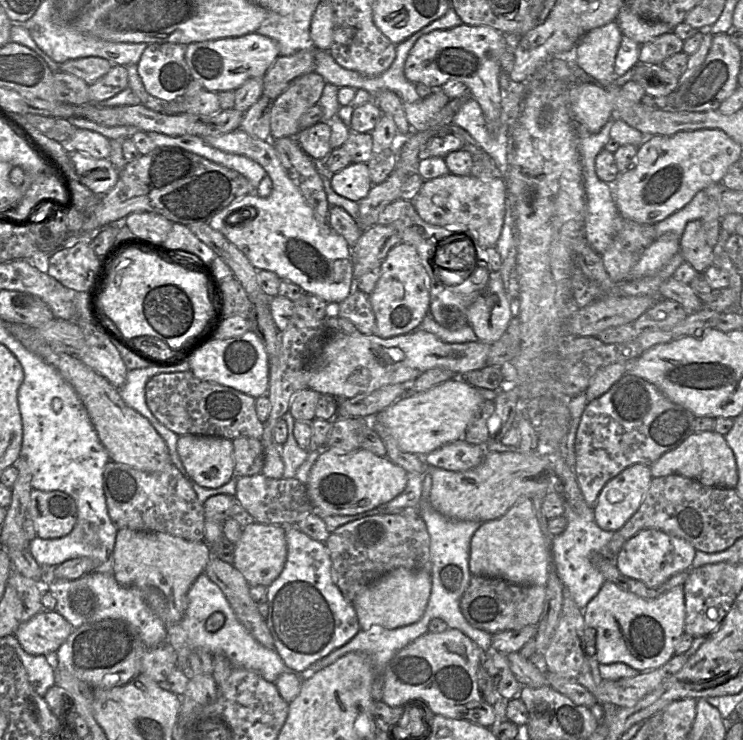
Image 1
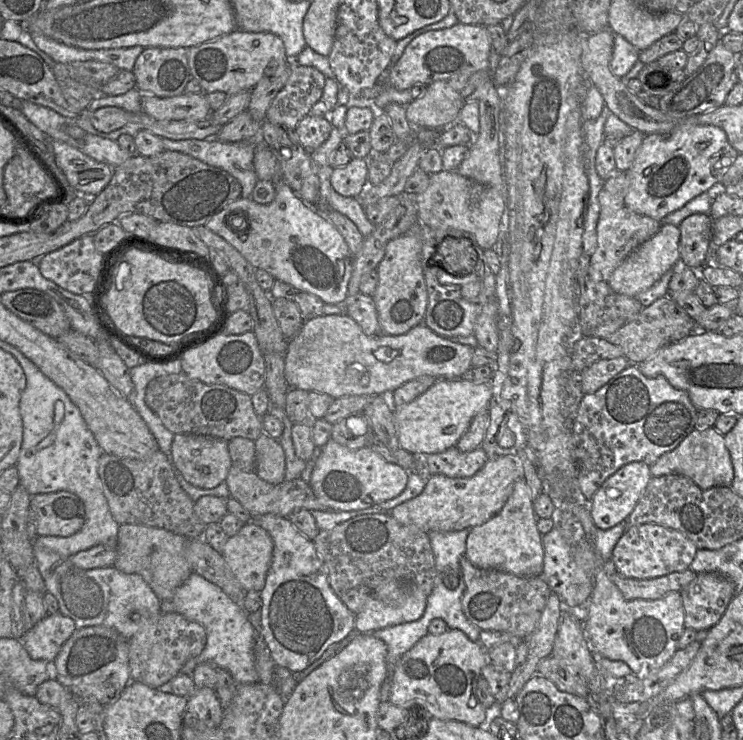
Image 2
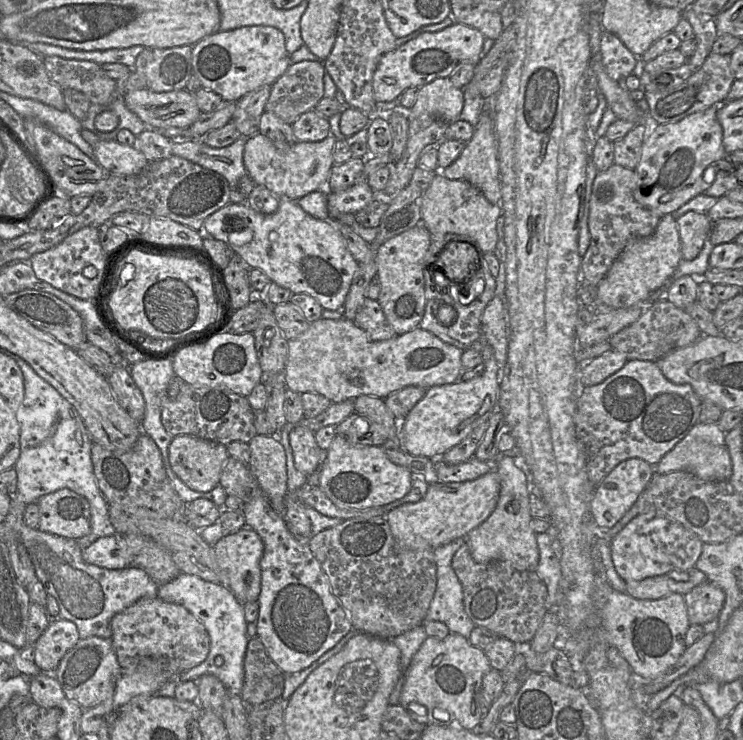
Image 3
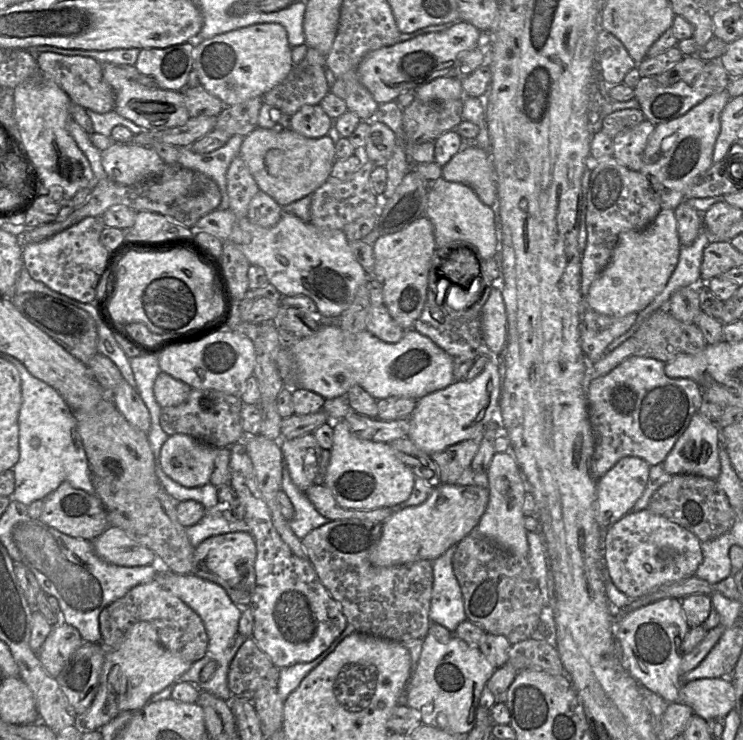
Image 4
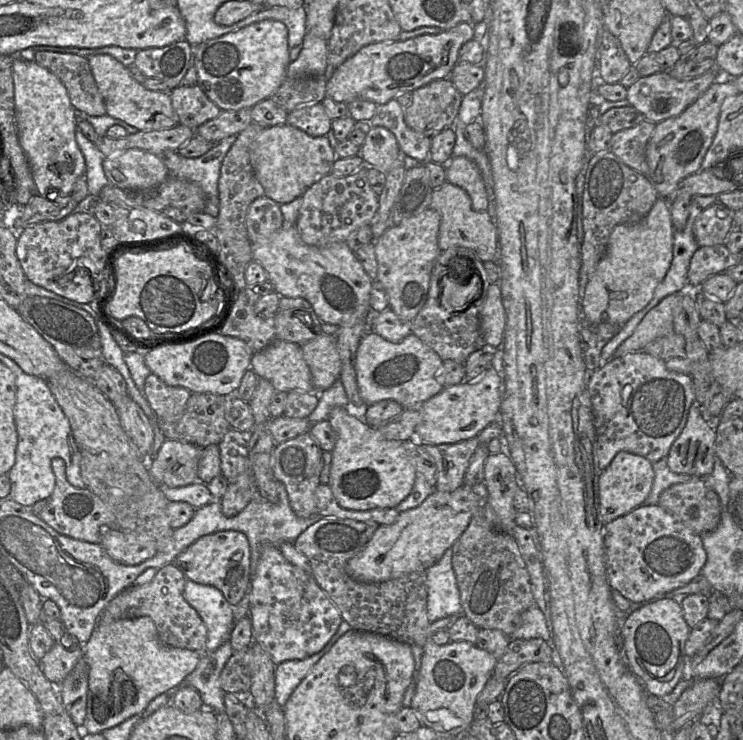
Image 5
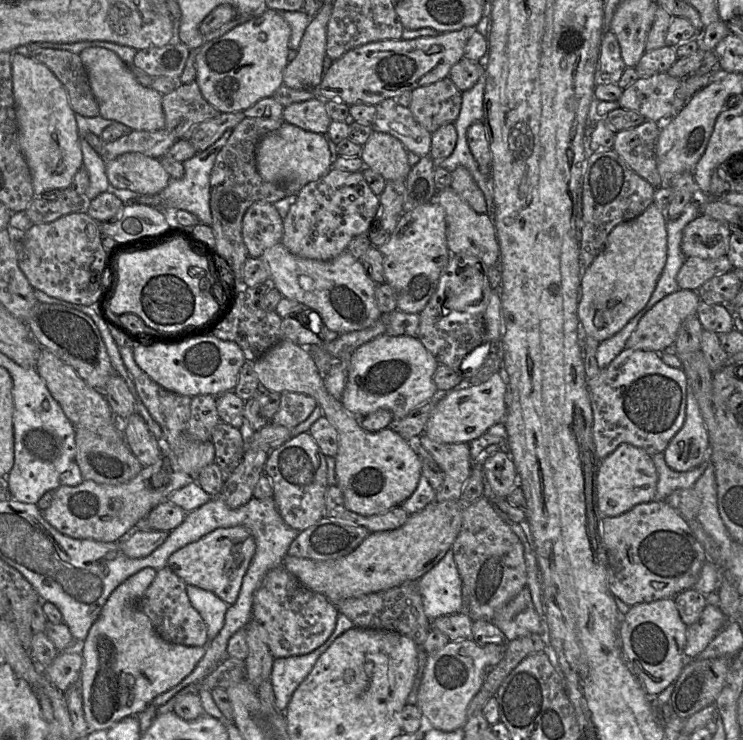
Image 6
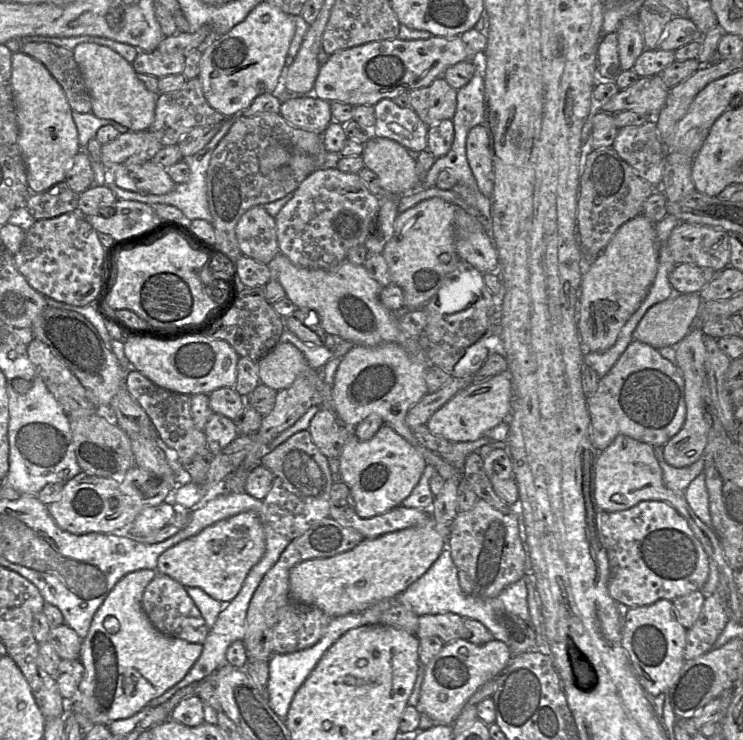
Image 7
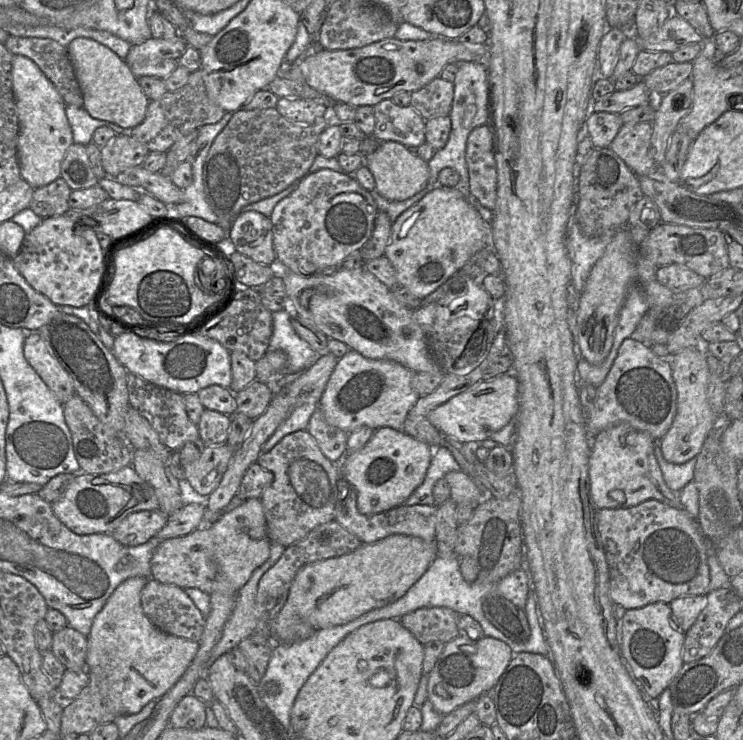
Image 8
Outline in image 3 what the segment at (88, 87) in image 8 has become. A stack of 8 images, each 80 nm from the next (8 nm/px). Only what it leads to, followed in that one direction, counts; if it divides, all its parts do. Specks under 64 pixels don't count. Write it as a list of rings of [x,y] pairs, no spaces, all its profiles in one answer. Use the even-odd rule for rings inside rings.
[[[148,88],[123,94],[126,106],[155,130],[167,127],[188,128],[201,115],[195,93],[177,90],[154,92]]]

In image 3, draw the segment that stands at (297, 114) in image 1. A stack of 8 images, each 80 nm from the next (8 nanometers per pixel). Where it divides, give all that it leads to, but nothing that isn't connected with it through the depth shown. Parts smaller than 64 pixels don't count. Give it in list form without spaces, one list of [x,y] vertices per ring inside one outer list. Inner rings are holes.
[[[320,59],[292,63],[285,73],[271,85],[265,110],[292,125],[301,114],[314,109],[323,98],[325,73],[324,62]]]

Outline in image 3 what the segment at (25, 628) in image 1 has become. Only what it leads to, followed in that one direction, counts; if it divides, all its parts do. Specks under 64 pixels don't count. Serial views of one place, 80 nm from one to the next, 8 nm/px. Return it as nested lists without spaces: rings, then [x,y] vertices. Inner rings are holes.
[[[54,618],[33,646],[27,646],[26,654],[41,671],[56,670],[64,655],[79,640],[79,632],[74,622]]]

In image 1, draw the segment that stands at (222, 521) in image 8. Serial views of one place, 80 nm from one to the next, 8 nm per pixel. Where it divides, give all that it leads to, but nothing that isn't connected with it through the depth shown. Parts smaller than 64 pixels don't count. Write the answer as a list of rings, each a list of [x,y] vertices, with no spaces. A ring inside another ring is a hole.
[[[253,523],[242,529],[242,535],[235,544],[233,566],[241,572],[250,587],[263,585],[268,587],[283,571],[287,558],[285,526]]]

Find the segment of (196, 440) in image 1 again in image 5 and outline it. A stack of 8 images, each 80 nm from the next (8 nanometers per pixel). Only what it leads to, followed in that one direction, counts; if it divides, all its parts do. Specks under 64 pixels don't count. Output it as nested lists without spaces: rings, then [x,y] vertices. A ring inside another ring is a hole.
[[[166,440],[158,453],[147,458],[151,478],[158,485],[183,487],[198,481],[202,448],[176,440]]]

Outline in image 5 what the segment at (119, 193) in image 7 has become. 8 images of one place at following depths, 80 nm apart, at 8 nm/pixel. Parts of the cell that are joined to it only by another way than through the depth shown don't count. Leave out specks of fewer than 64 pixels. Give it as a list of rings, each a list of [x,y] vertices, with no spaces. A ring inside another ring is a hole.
[[[231,135],[222,139],[197,158],[181,156],[179,170],[171,173],[180,179],[195,182],[202,188],[206,195],[206,206],[203,212],[215,218],[219,212],[218,180],[221,163],[236,137],[237,135]]]

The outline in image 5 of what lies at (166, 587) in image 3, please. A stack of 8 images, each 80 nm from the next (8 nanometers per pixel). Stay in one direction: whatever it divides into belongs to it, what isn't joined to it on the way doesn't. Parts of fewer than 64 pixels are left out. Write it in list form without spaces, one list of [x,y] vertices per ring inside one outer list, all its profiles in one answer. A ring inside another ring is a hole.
[[[186,579],[184,586],[185,600],[197,611],[207,627],[207,651],[203,653],[196,668],[184,679],[187,686],[197,690],[200,694],[203,707],[215,714],[225,712],[225,692],[220,686],[220,673],[233,655],[234,650],[229,641],[232,628],[235,624],[234,607],[225,599],[222,592],[211,585],[204,585]]]

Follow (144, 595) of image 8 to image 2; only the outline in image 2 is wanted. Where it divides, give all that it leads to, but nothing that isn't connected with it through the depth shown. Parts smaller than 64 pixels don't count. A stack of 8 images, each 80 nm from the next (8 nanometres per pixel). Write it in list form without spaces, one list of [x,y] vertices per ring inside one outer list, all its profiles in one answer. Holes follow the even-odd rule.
[[[161,612],[149,617],[133,613],[132,620],[138,624],[138,629],[128,640],[131,681],[159,688],[181,673],[183,665],[189,659],[200,655],[206,645],[205,629],[199,623],[188,620],[179,613]]]

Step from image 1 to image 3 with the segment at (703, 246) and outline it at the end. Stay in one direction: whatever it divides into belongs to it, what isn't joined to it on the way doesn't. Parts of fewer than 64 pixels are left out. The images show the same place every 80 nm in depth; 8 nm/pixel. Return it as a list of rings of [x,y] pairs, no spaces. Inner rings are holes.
[[[689,211],[676,219],[681,240],[682,258],[695,259],[710,237],[713,223],[707,214]]]

